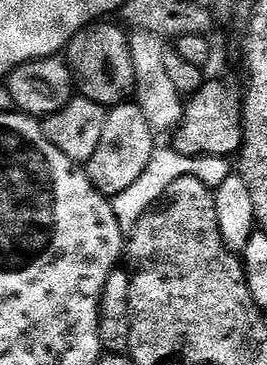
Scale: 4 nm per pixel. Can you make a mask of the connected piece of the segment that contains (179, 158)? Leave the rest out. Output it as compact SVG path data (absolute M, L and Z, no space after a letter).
M166 145L163 151L162 148L155 150L152 161L148 161L148 169L144 169L144 173L140 173L139 179L129 189L124 189L124 193L113 196L116 221L120 221L123 232L133 231L134 226L142 219L143 215L161 200L168 188L176 185L176 181L180 181L180 177L196 177L200 181L204 181L204 185L208 185L211 189L224 185L226 178L232 174L230 163L229 158L220 155L188 157L184 153L175 151L170 145Z

